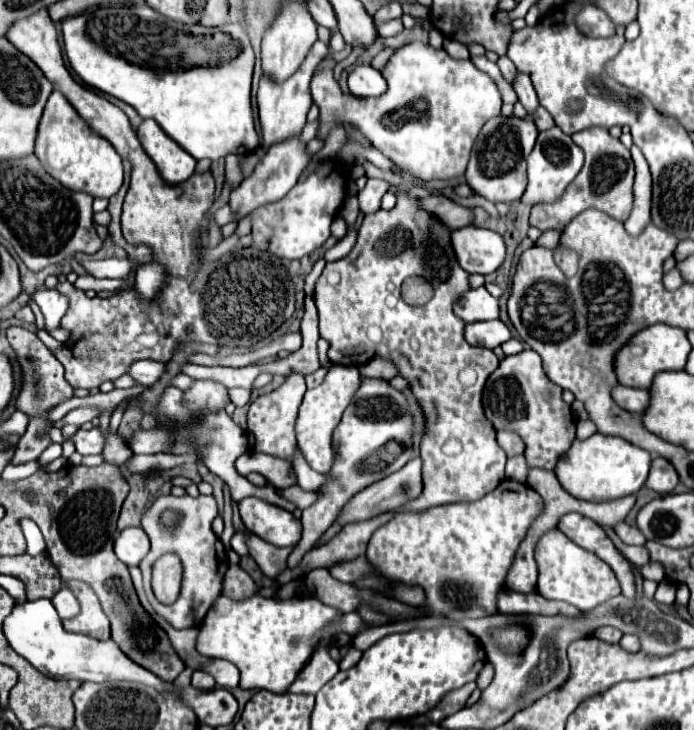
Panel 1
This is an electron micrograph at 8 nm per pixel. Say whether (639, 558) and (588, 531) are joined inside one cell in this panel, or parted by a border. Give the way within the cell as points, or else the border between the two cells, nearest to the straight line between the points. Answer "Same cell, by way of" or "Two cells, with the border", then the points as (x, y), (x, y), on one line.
Two cells, with the border (604, 527), (605, 532), (613, 541), (613, 544), (618, 548), (618, 551), (622, 553), (622, 555), (630, 562), (630, 565), (634, 568)

